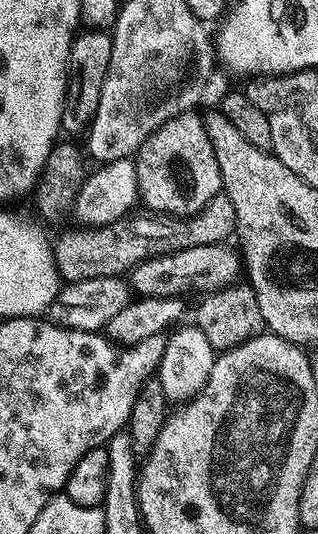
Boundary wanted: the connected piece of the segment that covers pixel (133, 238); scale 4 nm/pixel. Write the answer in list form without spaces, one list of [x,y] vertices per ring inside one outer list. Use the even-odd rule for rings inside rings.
[[[223,192],[214,195],[197,214],[189,214],[187,218],[155,212],[136,213],[129,213],[105,226],[81,225],[80,230],[66,231],[52,246],[52,259],[61,279],[69,283],[124,276],[138,264],[163,254],[227,243],[236,229],[234,208]]]

